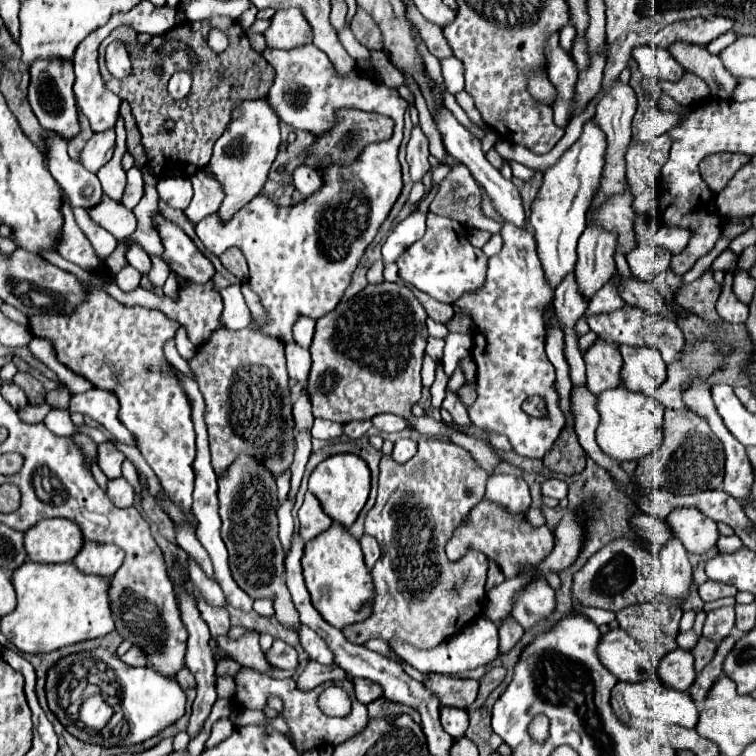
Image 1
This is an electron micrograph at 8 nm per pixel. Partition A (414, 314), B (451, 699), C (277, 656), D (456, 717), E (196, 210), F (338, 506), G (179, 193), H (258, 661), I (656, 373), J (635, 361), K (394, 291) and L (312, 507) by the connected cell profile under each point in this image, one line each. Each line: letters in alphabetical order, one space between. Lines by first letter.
A K
B
C
D
E
F
G
H
I J
L

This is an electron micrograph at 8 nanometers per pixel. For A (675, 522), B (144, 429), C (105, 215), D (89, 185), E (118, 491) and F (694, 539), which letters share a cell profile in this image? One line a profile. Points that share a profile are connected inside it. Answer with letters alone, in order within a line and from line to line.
A F
B
C
D
E

